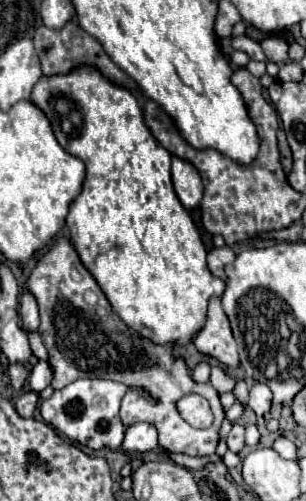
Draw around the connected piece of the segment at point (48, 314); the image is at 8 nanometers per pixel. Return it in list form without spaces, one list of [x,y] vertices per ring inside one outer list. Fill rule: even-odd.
[[[58,238],[46,252],[28,282],[28,292],[36,298],[40,308],[40,336],[50,356],[54,370],[54,388],[64,388],[78,378],[106,378],[128,386],[120,418],[124,426],[136,422],[150,422],[158,428],[158,444],[162,448],[182,452],[188,456],[208,456],[218,446],[218,432],[224,420],[224,408],[218,392],[210,382],[196,382],[182,356],[174,356],[174,344],[154,344],[132,332],[112,310],[108,298],[100,290],[94,276],[80,262],[74,246],[66,238]],[[188,394],[204,396],[214,412],[214,422],[206,430],[192,428],[178,412],[178,400]]]

